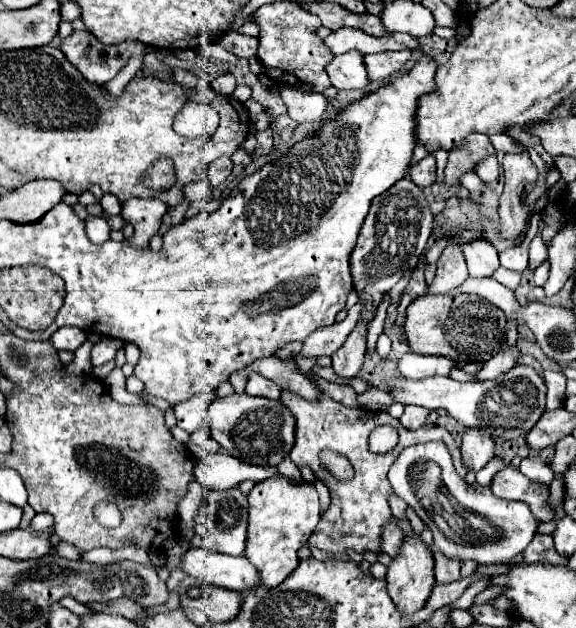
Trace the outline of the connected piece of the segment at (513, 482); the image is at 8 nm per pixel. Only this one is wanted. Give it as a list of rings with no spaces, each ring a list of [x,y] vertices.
[[[504,467],[502,471],[498,471],[492,479],[490,489],[500,499],[528,503],[532,507],[532,511],[536,515],[540,515],[542,521],[550,521],[554,517],[554,513],[550,513],[550,507],[546,507],[548,487],[544,485],[544,489],[542,489],[540,483],[530,481],[516,467]]]

